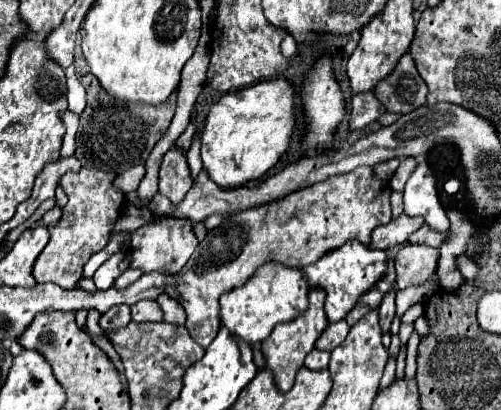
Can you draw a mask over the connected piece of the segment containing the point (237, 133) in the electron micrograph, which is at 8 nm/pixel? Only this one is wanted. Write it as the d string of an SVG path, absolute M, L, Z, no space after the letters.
M276 78L224 94L208 112L202 132L202 162L220 188L236 188L264 176L288 150L294 126L294 88Z

